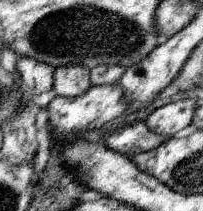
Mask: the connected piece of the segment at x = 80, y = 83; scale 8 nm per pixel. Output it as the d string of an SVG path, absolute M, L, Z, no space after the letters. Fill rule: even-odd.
M63 65L54 69L53 92L75 98L91 87L90 68L81 65Z

